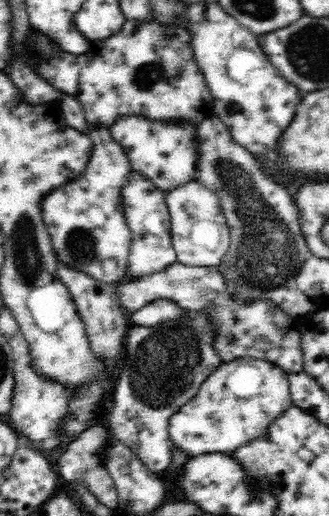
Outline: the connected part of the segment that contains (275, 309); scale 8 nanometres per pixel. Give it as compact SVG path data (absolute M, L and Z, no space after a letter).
M177 261L164 271L116 286L116 295L127 314L142 309L149 303L169 299L183 309L203 309L217 325L215 350L223 362L238 358L266 360L280 366L288 375L303 371L300 329L293 325L293 317L270 300L242 304L226 292L226 282L217 267L192 267Z

